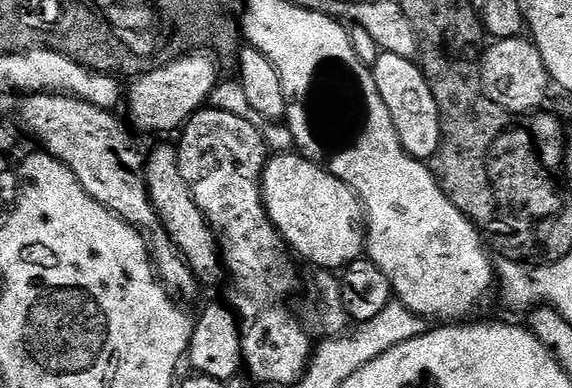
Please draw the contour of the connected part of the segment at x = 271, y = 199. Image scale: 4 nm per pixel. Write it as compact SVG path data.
M296 152L269 157L262 175L262 193L281 238L297 255L313 262L313 267L336 272L365 253L366 219L360 198L318 163Z

